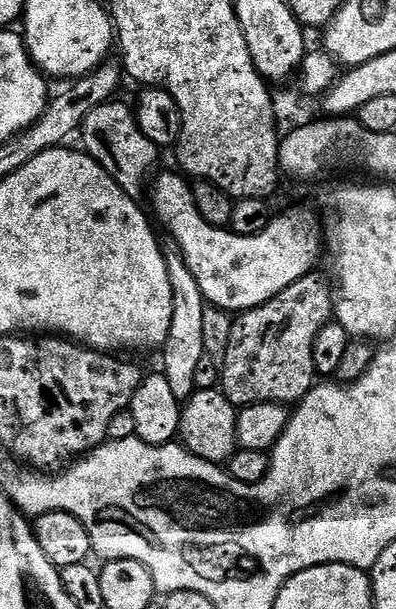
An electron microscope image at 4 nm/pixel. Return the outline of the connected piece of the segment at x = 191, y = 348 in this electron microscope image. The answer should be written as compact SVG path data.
M166 241L163 249L173 292L171 332L167 332L167 340L163 347L163 353L165 353L163 373L167 384L171 384L172 394L183 404L196 390L195 368L198 367L199 360L202 360L206 355L203 348L203 312L207 303L195 276L191 276L191 268L187 268L187 260L183 260L181 250L177 247L176 242Z

